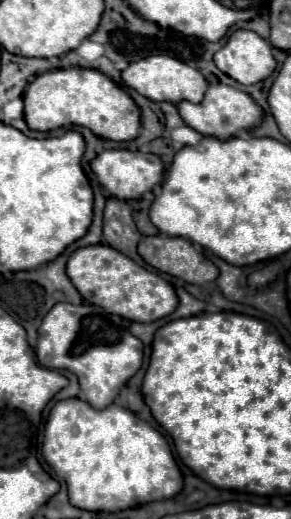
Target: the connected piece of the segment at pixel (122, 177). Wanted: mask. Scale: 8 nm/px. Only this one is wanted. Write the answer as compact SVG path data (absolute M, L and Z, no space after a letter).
M104 150L90 162L106 196L118 200L138 200L144 192L154 190L164 178L164 164L156 154L128 154L128 150Z

